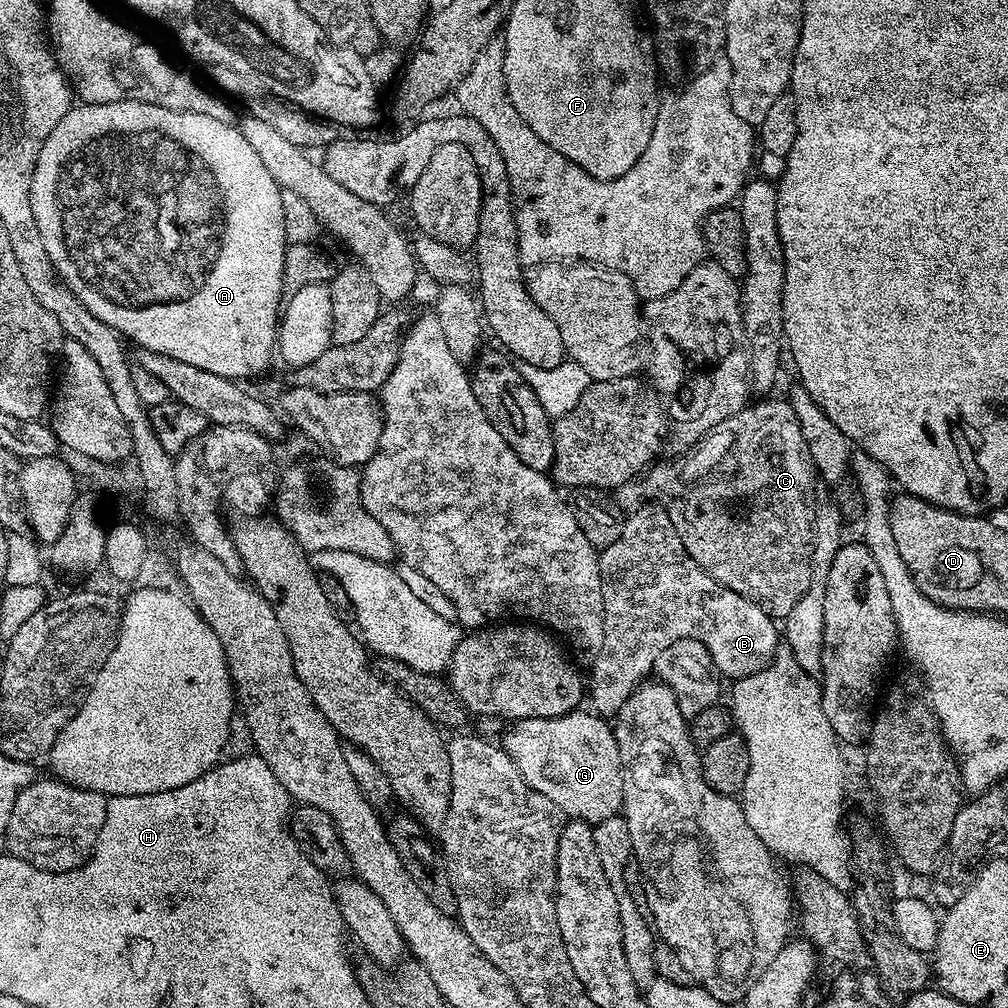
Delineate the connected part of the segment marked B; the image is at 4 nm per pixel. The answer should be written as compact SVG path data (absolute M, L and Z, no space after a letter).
M648 502L645 508L638 509L632 517L629 515L624 521L618 542L610 542L610 546L599 553L599 557L604 637L602 650L590 664L592 677L589 675L586 680L586 692L590 700L592 696L591 707L599 715L615 717L622 706L626 706L630 694L634 694L634 690L653 675L656 661L663 652L679 640L700 640L702 646L710 650L717 673L724 678L729 676L732 682L750 674L758 674L758 670L776 659L782 644L777 621L766 615L754 602L742 598L742 594L722 586L710 578L710 574L702 571L698 562L690 558L686 546L682 546L682 538L678 538L678 530L674 530L674 522L670 522L664 508Z

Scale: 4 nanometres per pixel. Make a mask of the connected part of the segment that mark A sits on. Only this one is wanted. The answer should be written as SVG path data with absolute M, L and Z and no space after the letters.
M125 98L105 104L81 103L73 106L62 122L50 130L50 138L46 138L38 154L30 182L30 206L34 210L34 222L53 271L89 315L120 333L125 341L133 340L136 348L169 356L228 380L244 382L251 372L266 371L277 351L276 333L282 315L282 266L286 247L282 194L274 178L270 178L266 166L262 166L258 150L246 142L243 131L237 125L235 128L212 115L216 114L208 110L181 110L148 98Z

